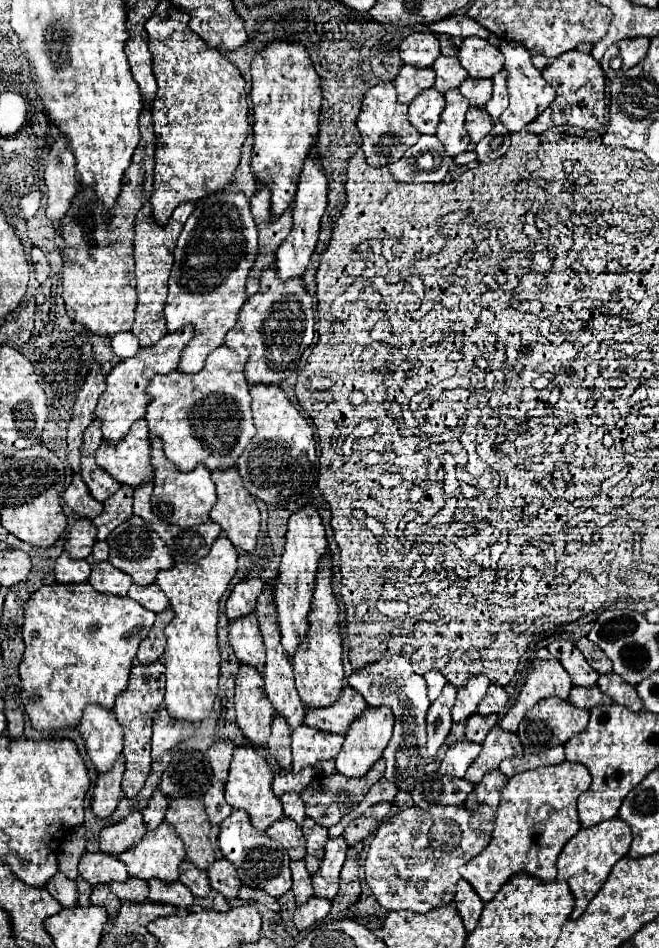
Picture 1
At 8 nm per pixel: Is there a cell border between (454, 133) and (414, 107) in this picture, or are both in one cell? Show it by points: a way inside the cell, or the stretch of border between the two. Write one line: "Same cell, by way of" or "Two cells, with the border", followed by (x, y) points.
Two cells, with the border (435, 135), (437, 131), (437, 126), (440, 122), (441, 112), (443, 112), (444, 105), (446, 105), (444, 95)

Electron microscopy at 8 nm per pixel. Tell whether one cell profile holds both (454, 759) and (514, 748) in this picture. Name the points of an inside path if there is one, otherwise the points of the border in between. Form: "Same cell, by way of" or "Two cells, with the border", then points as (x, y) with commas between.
Two cells, with the border (464, 779), (467, 770), (470, 768), (470, 765), (474, 763), (474, 761), (477, 759), (477, 756), (479, 756), (479, 754), (481, 753), (482, 744)

